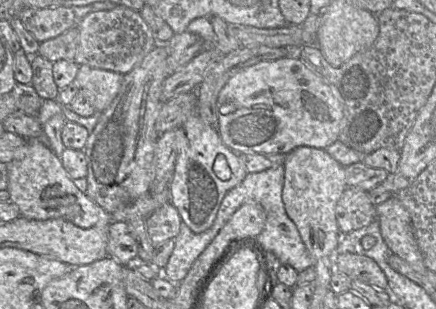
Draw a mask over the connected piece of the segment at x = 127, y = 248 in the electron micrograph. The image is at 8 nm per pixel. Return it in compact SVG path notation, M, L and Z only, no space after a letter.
M112 221L108 228L108 253L122 266L137 261L138 247L127 222Z

